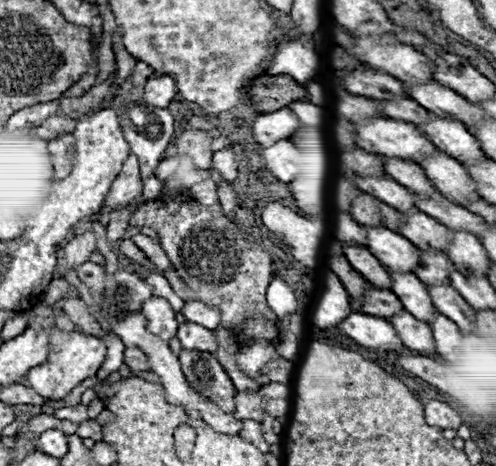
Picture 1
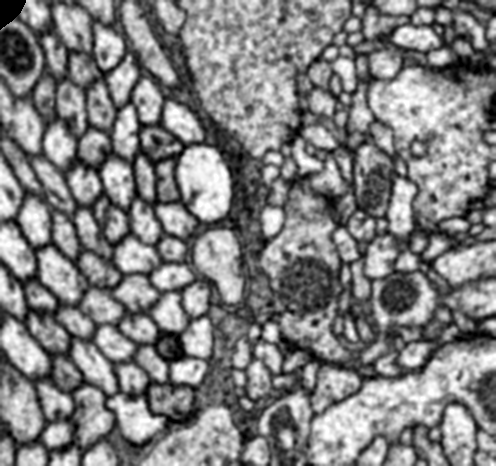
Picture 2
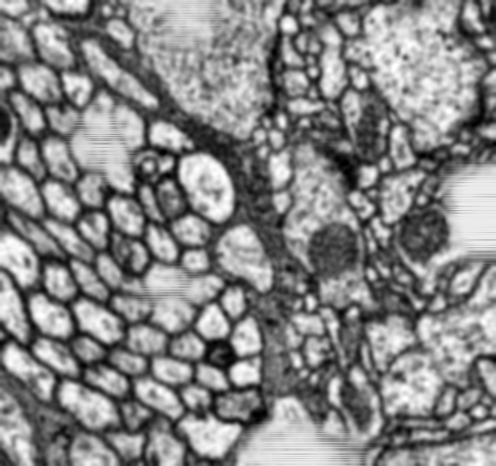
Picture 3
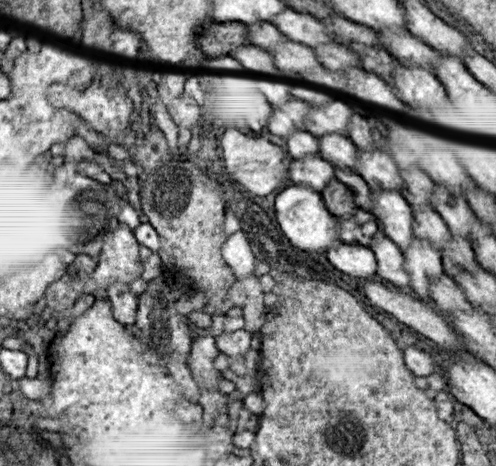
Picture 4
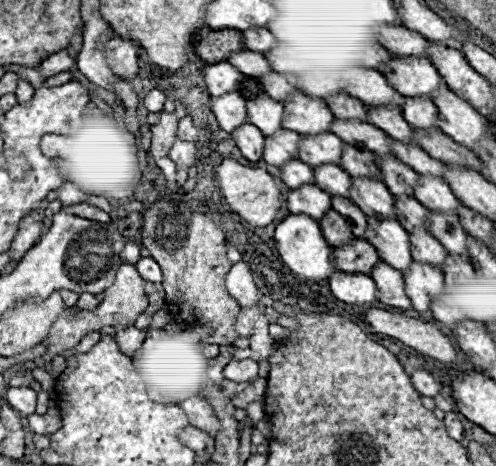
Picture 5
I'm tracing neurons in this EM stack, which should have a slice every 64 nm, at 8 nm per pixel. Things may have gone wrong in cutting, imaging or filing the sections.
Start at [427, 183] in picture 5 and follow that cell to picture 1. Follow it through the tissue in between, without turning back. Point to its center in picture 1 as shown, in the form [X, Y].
[469, 254]

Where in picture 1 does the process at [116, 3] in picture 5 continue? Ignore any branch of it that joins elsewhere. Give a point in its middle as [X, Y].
[179, 11]

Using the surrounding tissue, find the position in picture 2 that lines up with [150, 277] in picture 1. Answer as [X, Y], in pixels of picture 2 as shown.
[363, 298]

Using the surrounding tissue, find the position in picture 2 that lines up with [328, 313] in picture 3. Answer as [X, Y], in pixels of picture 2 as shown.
[285, 342]

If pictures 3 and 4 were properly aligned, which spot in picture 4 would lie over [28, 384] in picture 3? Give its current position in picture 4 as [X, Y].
[438, 22]

